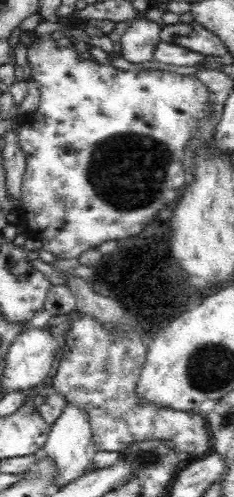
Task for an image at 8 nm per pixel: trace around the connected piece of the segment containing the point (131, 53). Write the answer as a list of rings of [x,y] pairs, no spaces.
[[[150,19],[131,21],[120,38],[120,56],[134,64],[152,61],[154,48],[160,42],[160,32],[158,24]]]

